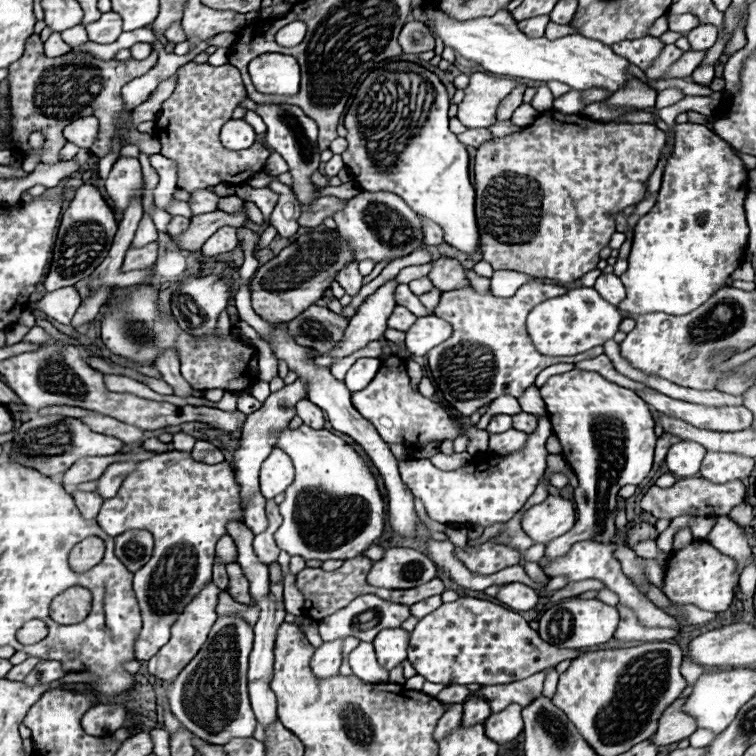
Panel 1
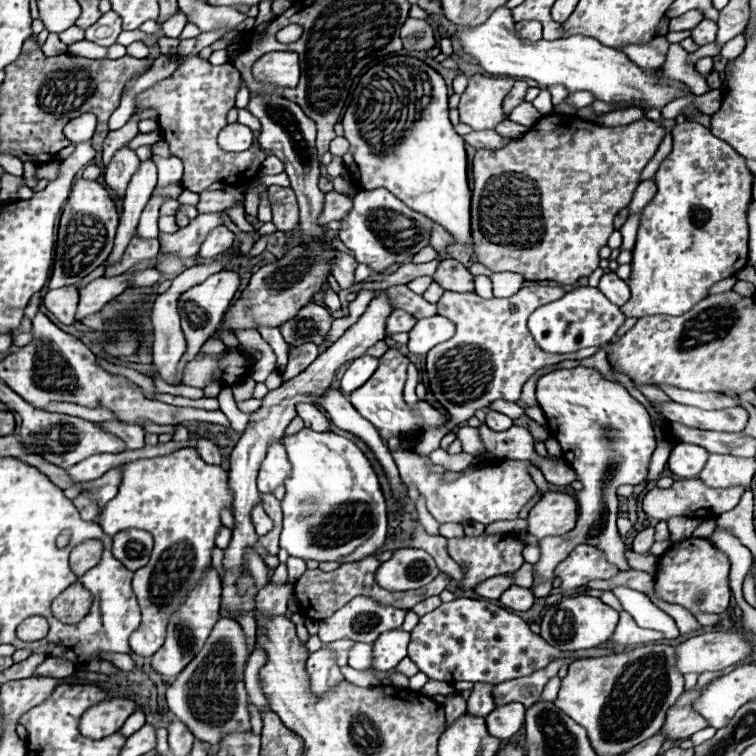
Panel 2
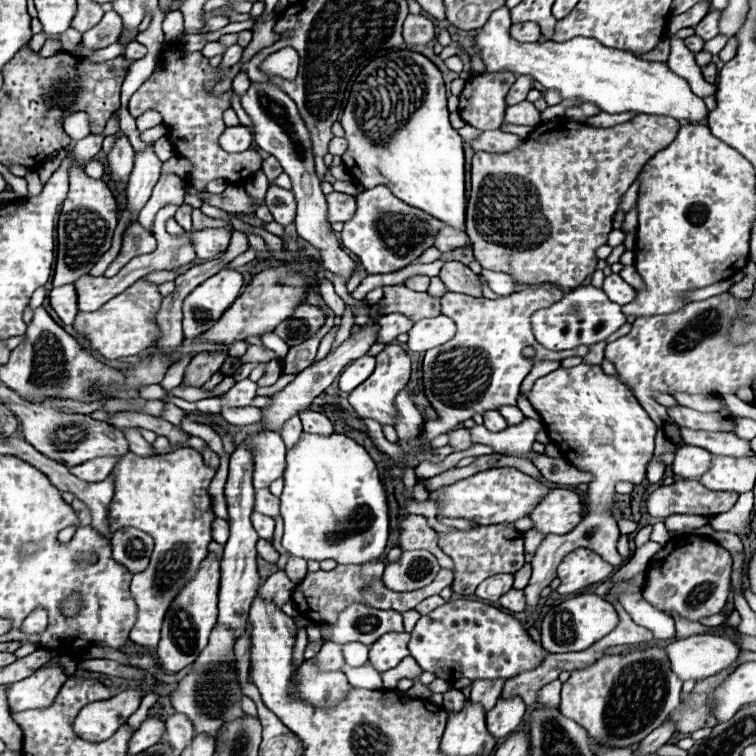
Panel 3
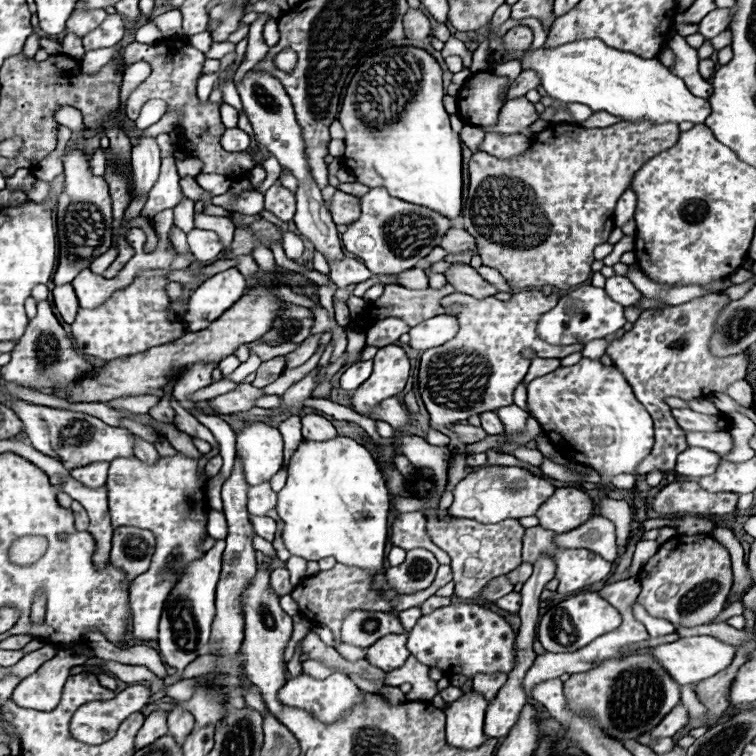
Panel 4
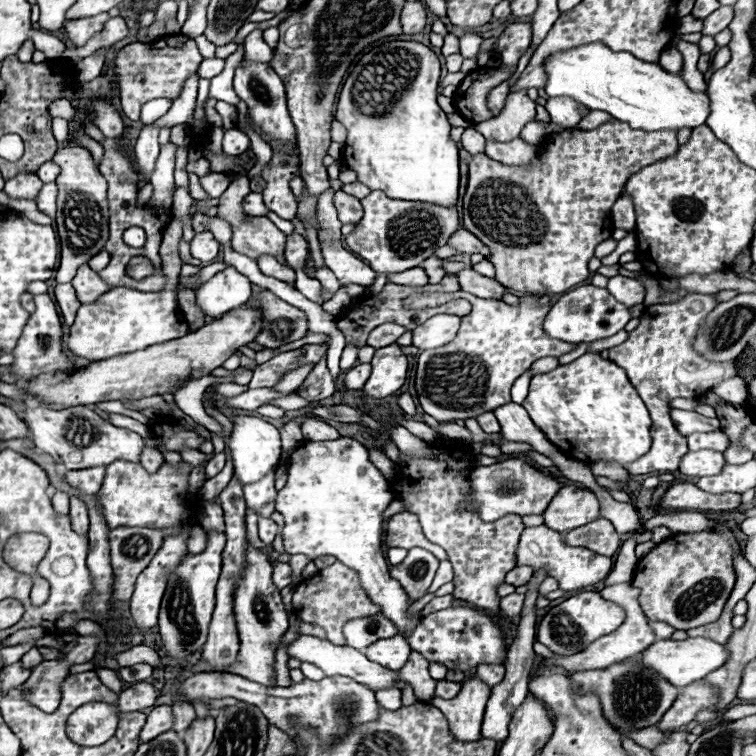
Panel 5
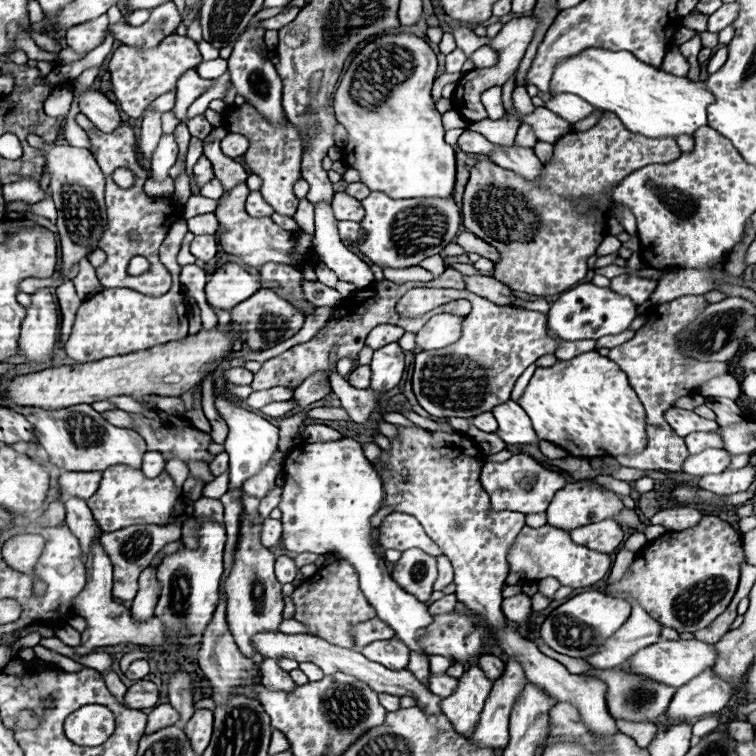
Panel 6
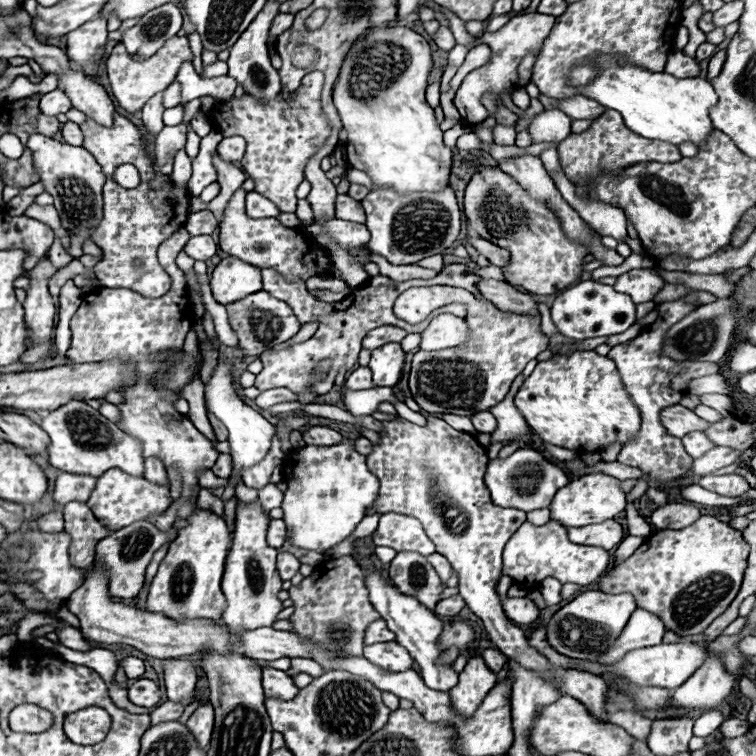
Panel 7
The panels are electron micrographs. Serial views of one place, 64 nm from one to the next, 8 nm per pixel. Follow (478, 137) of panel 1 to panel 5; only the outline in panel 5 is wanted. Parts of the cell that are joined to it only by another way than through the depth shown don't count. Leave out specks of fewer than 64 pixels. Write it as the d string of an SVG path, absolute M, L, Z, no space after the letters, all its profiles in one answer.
M520 136L510 140L510 142L496 142L496 140L486 140L486 150L490 158L502 162L502 164L512 164L512 166L526 166L532 156L536 156L536 146L526 144Z

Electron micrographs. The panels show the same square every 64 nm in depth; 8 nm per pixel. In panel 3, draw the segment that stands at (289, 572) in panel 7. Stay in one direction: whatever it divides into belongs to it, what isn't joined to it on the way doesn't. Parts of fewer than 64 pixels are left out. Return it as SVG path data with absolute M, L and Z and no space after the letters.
M276 572L272 574L258 590L262 600L270 600L274 602L278 608L282 608L290 598L292 598L292 590L296 588L294 582L288 580L288 576L284 572Z

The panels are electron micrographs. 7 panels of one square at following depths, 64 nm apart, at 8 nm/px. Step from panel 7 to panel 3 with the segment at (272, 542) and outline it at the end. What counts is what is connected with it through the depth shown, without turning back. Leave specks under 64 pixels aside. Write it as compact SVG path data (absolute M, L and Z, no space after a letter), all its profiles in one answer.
M254 512L252 514L252 524L254 524L254 528L256 528L260 538L272 538L272 534L274 534L274 520L270 516Z

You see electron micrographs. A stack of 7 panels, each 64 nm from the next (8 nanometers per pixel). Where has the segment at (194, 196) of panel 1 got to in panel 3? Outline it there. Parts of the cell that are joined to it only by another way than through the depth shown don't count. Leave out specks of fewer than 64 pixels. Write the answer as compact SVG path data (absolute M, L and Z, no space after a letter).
M228 186L222 194L210 194L208 204L226 212L240 212L240 214L252 214L256 208L250 200L250 196L246 194L246 190L242 186Z

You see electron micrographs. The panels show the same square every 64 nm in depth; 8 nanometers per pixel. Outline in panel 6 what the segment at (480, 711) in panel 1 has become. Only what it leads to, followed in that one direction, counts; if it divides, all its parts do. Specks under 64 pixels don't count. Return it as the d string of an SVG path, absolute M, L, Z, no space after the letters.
M482 656L478 660L478 664L480 664L482 672L486 674L486 678L490 678L490 680L498 680L504 672L504 660L498 656Z

